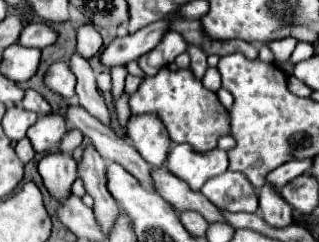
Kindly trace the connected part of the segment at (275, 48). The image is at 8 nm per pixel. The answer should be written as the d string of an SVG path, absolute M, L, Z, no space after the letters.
M288 37L288 39L280 39L280 41L268 43L268 49L274 53L274 59L276 59L276 61L284 61L284 59L288 59L288 55L294 51L296 43L298 43L296 39Z

